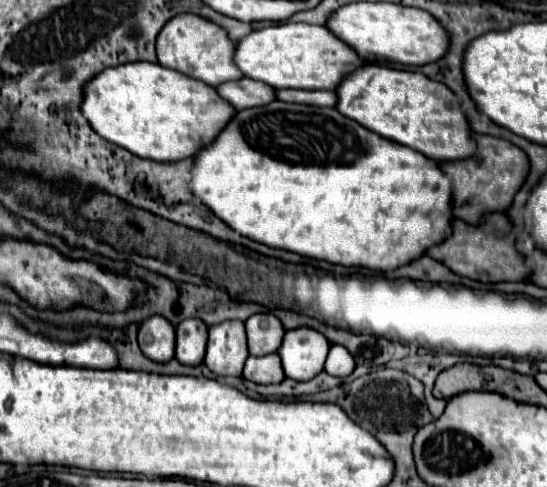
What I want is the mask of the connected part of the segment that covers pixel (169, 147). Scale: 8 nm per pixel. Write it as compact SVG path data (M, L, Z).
M137 61L103 69L95 77L91 77L83 85L81 113L99 137L131 151L137 157L153 161L179 161L193 157L197 147L211 141L235 113L235 109L227 101L221 101L221 97L215 93L217 91L207 83L185 77L179 71L171 71L167 67L161 67L159 63Z

